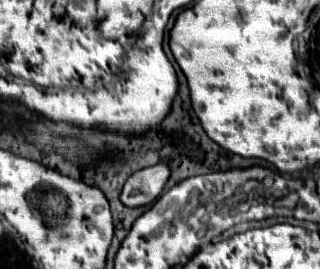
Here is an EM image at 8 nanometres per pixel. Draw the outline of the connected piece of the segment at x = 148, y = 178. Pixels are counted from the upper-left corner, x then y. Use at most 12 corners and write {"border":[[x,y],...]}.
{"border":[[169,167],[141,169],[127,179],[119,199],[129,209],[161,197]]}

